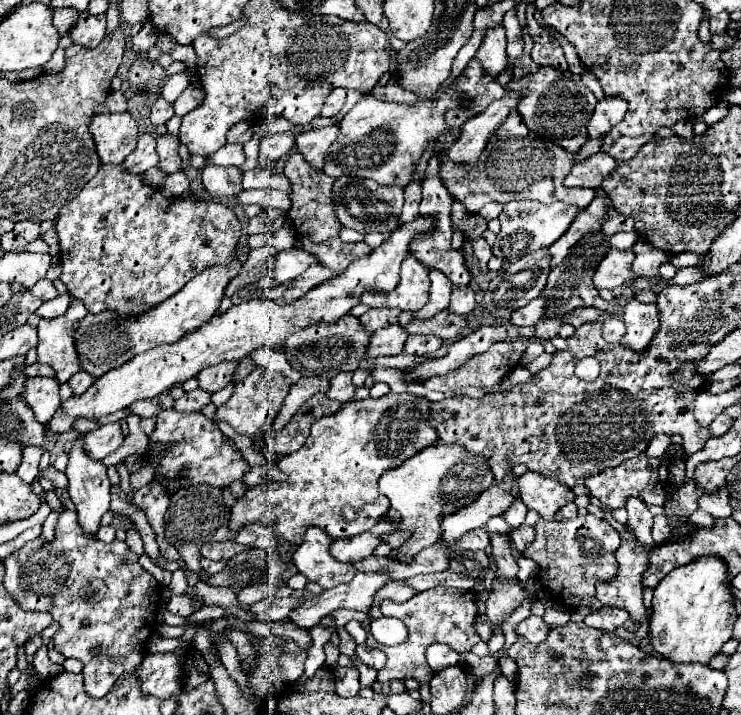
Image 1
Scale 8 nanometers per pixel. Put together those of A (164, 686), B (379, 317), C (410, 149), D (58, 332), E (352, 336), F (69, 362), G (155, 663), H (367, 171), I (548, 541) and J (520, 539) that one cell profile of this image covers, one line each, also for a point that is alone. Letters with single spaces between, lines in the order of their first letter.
A G
B
C H
D F
E
I
J

